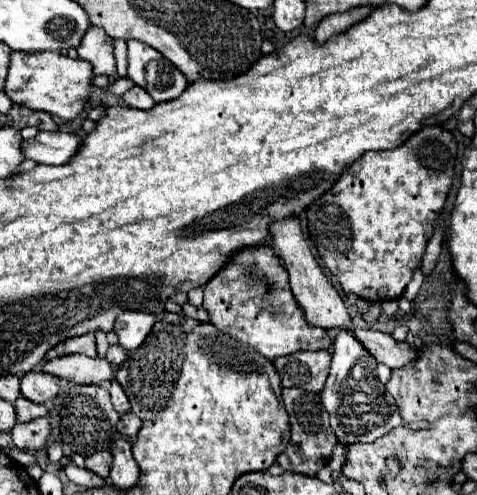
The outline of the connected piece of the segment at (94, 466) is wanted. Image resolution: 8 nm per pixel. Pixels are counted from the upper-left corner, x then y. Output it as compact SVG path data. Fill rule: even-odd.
M100 450L100 452L94 452L92 456L86 458L86 468L92 470L94 474L102 476L102 478L108 478L108 474L110 474L110 464L112 464L112 454L110 454L110 450Z

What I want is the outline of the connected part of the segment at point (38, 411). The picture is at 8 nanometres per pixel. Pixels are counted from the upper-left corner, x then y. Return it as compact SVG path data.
M22 396L14 402L14 406L16 406L18 422L30 422L34 418L48 416L48 406L46 404L36 404L36 402L30 402L30 400L22 398Z

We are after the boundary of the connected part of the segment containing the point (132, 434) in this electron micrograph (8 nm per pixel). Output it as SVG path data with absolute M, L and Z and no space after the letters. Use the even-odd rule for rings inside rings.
M128 412L128 414L120 416L120 422L118 422L118 432L120 432L122 436L126 436L128 440L134 440L134 438L136 438L136 434L138 434L138 430L140 430L140 426L142 426L140 418L138 418L136 414Z

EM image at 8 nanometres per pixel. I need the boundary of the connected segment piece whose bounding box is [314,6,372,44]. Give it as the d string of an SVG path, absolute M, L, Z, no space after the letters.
M362 6L362 8L356 8L356 10L344 12L344 14L326 16L326 18L322 18L322 22L314 30L314 42L324 44L328 38L332 38L336 34L344 34L348 28L362 22L370 14L372 14L372 6Z

